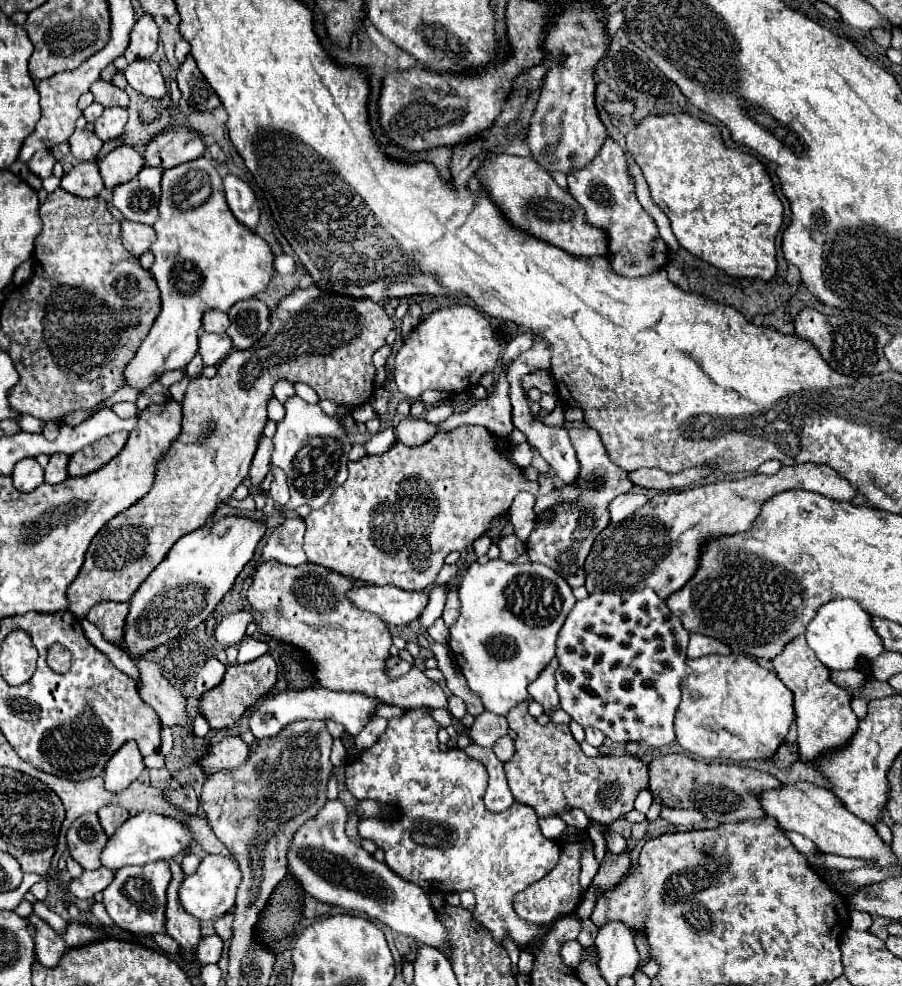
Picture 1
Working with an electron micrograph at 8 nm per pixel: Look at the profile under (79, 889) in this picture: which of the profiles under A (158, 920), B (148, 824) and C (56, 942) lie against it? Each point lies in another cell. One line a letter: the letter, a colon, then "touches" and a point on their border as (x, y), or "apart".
A: touches (112, 880)
B: touches (108, 867)
C: apart

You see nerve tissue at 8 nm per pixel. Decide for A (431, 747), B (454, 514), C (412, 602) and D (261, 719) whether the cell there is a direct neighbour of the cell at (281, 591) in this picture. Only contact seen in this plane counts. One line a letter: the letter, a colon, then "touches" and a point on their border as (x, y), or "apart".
A: touches (418, 707)
B: touches (330, 570)
C: touches (359, 608)
D: touches (352, 690)

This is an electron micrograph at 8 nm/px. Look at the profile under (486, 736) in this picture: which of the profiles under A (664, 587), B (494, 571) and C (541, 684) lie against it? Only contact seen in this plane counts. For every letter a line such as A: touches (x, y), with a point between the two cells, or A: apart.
A: apart
B: touches (494, 713)
C: apart

